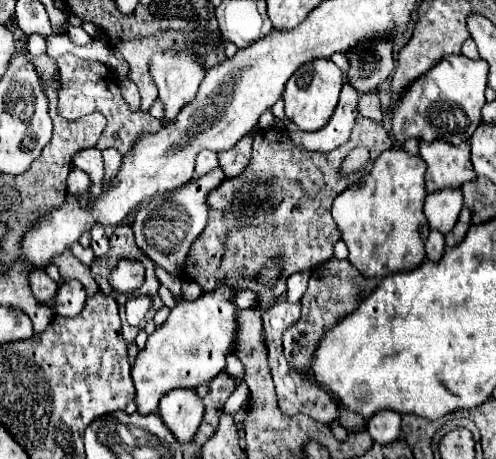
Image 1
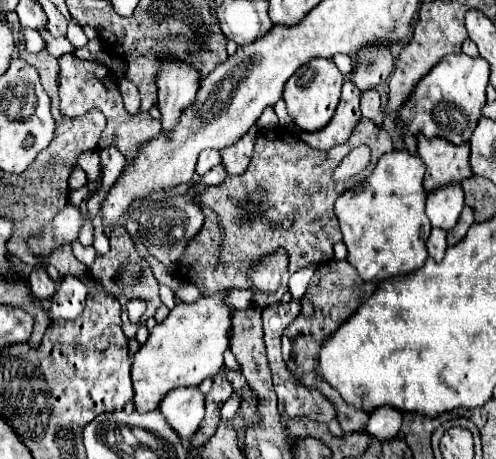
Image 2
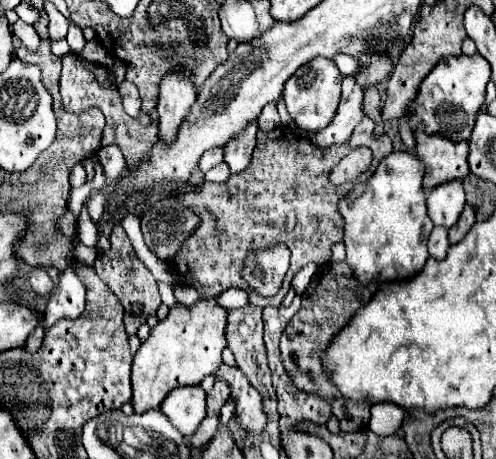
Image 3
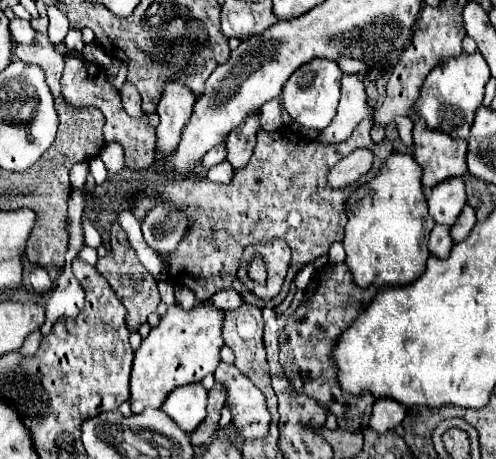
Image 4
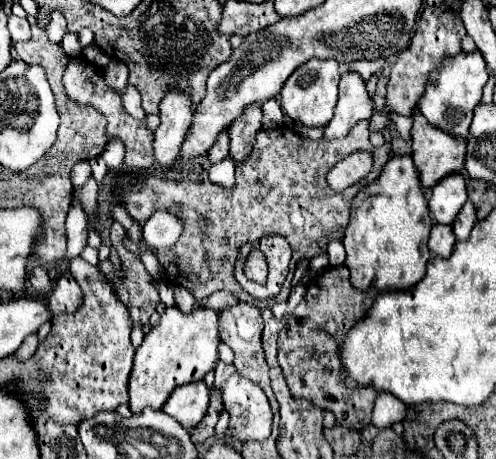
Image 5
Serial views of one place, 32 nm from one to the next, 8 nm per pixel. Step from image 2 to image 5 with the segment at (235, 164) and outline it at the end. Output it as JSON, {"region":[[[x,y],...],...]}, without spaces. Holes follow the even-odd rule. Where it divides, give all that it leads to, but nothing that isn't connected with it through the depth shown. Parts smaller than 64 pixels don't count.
{"region":[[[250,104],[230,126],[230,156],[236,162],[248,158],[254,138],[262,128],[262,104]]]}

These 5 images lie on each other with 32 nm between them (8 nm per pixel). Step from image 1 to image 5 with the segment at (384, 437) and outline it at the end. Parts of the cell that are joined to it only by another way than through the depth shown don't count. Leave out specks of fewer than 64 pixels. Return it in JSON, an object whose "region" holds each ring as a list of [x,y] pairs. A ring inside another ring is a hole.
{"region":[[[380,392],[376,398],[376,406],[374,406],[374,416],[372,416],[372,424],[378,428],[388,428],[394,422],[402,422],[406,416],[406,404],[396,398],[390,396],[388,392]]]}

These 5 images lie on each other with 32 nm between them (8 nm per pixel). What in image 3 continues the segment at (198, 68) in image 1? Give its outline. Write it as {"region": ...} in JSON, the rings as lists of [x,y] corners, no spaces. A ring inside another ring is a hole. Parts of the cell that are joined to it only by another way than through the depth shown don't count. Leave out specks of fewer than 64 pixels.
{"region":[[[178,72],[164,76],[164,84],[160,84],[160,102],[156,106],[160,114],[158,140],[162,144],[170,146],[176,142],[178,130],[186,120],[186,116],[190,114],[194,102],[196,102],[196,88],[192,88],[188,76],[180,76]]]}

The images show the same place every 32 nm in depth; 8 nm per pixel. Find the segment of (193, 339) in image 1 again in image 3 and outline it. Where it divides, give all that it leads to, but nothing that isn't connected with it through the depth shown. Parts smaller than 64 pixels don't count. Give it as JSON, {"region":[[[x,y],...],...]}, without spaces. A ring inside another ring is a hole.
{"region":[[[216,298],[198,300],[192,308],[176,304],[168,316],[160,320],[150,336],[140,344],[132,362],[132,408],[142,414],[148,408],[160,408],[164,398],[178,386],[200,384],[208,374],[214,374],[222,364],[226,310],[216,304]]]}

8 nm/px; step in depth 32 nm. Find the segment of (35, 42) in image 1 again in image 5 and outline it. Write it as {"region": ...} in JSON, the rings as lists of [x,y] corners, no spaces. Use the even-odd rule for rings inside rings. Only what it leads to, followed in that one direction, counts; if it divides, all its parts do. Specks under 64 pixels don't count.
{"region":[[[8,16],[8,30],[12,34],[12,40],[28,40],[30,36],[30,24],[26,18],[18,18],[18,16]]]}

